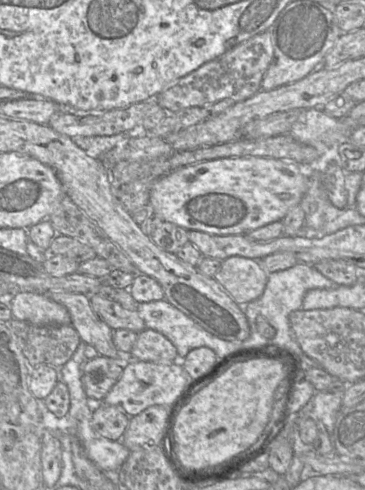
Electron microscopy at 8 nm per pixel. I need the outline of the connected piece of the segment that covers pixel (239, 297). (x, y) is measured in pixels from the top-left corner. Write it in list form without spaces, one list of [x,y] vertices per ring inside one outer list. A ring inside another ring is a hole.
[[[241,256],[224,261],[214,279],[240,305],[260,298],[267,284],[268,273],[259,262]]]

